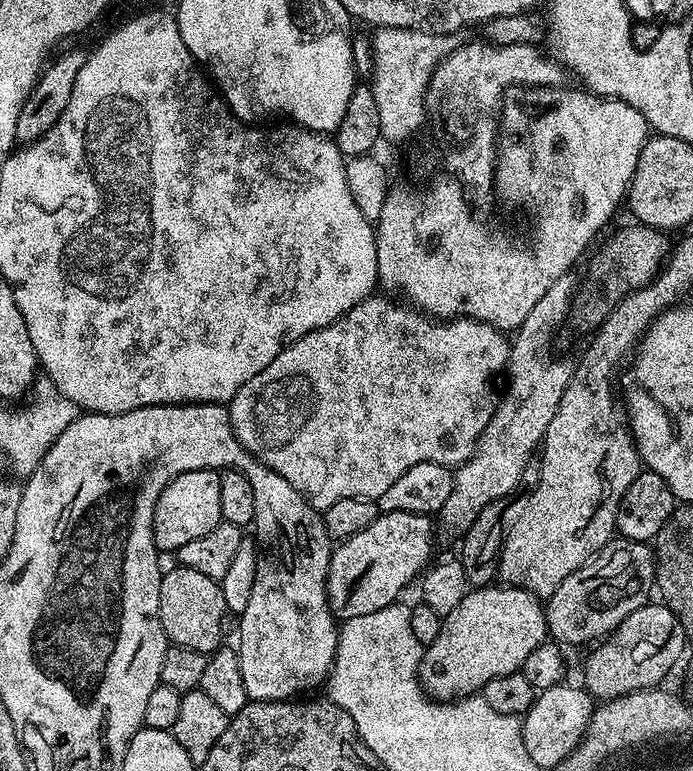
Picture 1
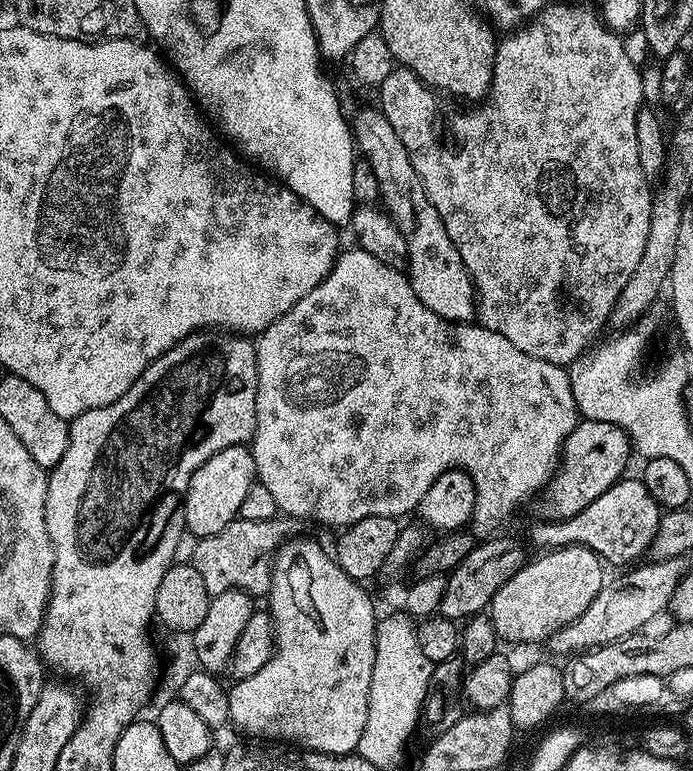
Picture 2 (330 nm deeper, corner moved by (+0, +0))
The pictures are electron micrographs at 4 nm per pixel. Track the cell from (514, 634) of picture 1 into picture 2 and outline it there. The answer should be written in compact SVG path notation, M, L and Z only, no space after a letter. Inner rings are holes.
M582 545L557 546L540 555L537 560L525 562L514 578L494 594L490 615L501 641L513 640L516 644L547 641L548 637L579 618L605 586L605 565L600 557Z

